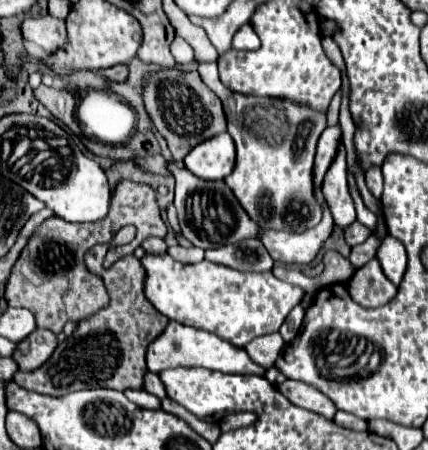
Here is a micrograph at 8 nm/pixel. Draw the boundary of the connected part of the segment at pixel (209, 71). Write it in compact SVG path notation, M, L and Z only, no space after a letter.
M201 63L199 75L223 101L229 121L227 131L237 147L237 163L233 173L225 177L225 183L231 187L251 221L261 229L295 233L315 227L321 221L321 207L313 199L315 127L325 127L325 115L281 99L233 93L221 83L217 63Z

